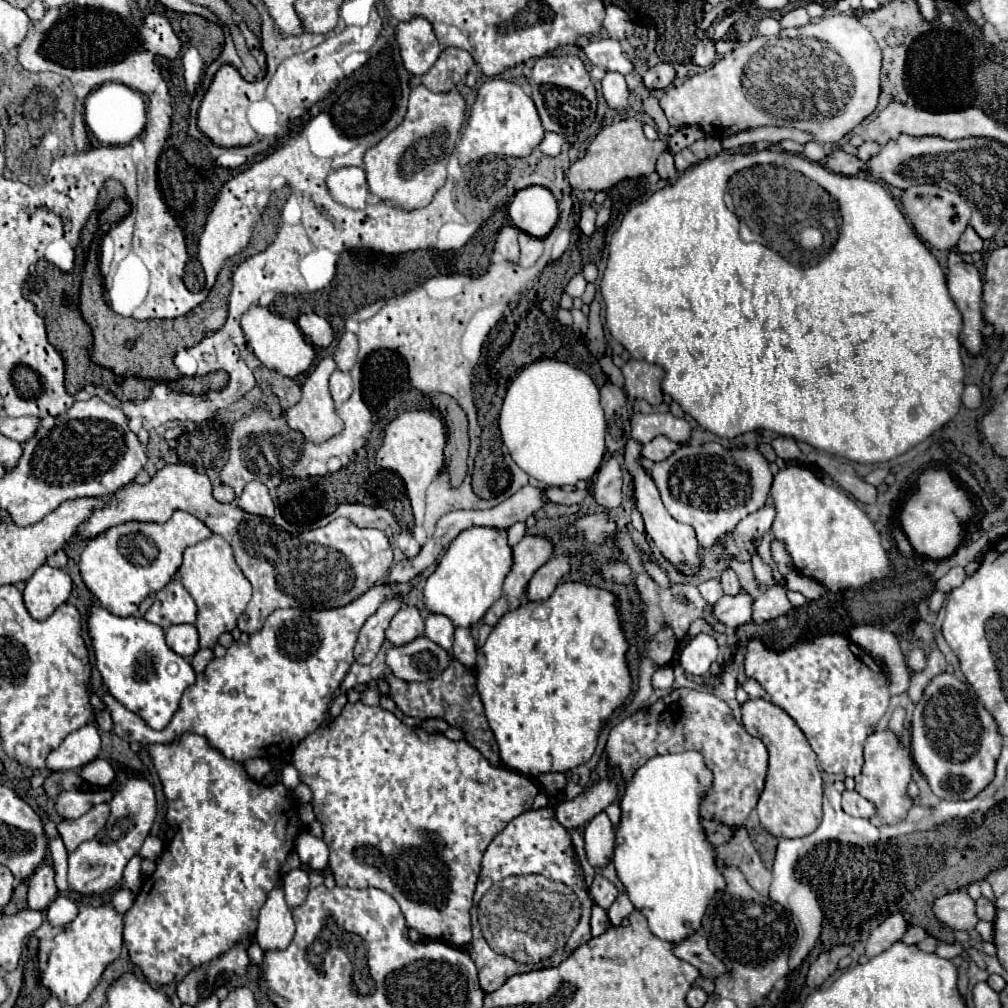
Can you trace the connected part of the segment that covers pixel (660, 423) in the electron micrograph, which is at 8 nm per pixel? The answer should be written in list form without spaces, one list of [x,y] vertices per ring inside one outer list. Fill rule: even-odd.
[[[634,413],[630,417],[632,439],[646,445],[658,435],[666,435],[676,443],[686,443],[690,439],[692,428],[686,419],[672,413]]]

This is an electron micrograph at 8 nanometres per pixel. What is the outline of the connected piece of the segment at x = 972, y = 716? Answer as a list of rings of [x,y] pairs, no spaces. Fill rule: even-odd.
[[[948,673],[930,679],[912,717],[912,759],[926,775],[930,789],[948,801],[972,799],[992,781],[1000,749],[998,725],[980,705],[974,689]]]

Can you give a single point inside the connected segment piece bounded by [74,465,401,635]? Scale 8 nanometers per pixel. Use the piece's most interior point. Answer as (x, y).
(326, 567)

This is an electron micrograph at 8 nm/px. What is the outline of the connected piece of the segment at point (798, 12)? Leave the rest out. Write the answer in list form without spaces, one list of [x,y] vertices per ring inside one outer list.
[[[804,7],[792,9],[792,11],[788,11],[788,13],[780,19],[780,25],[782,25],[782,27],[800,27],[800,25],[806,25],[806,23],[810,23],[810,15],[806,13]]]

